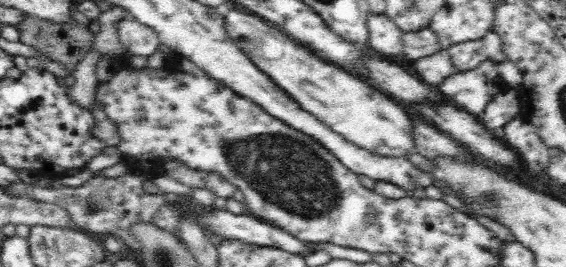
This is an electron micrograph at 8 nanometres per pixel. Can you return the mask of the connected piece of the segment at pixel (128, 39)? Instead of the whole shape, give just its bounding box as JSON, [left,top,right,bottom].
[118,18,160,56]

